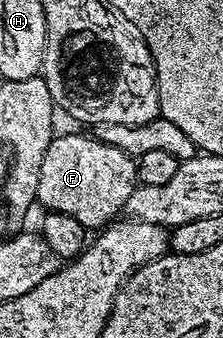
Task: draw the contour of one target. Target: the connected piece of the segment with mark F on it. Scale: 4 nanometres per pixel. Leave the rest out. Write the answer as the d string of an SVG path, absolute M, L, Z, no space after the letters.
M60 138L49 149L45 165L41 165L39 211L52 220L68 219L89 233L108 231L122 219L137 188L137 171L128 160L113 151L86 141L74 143Z

